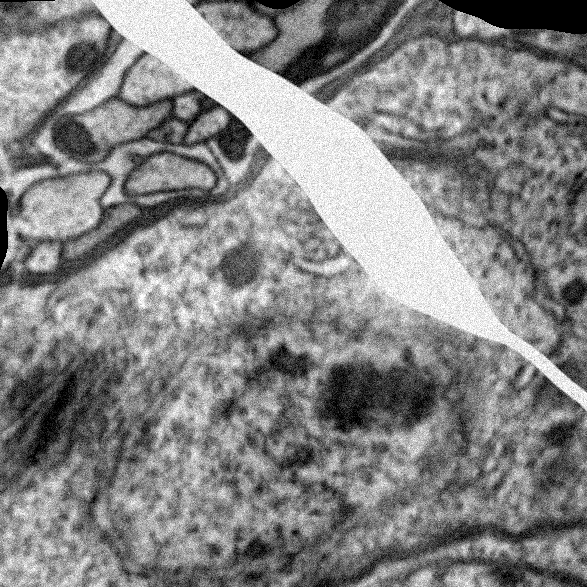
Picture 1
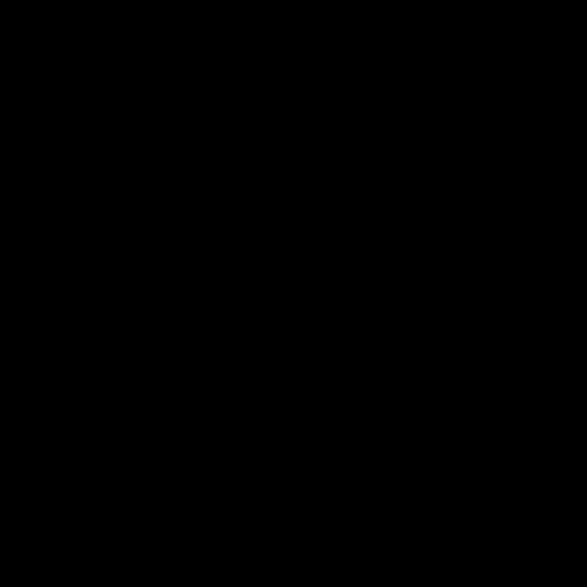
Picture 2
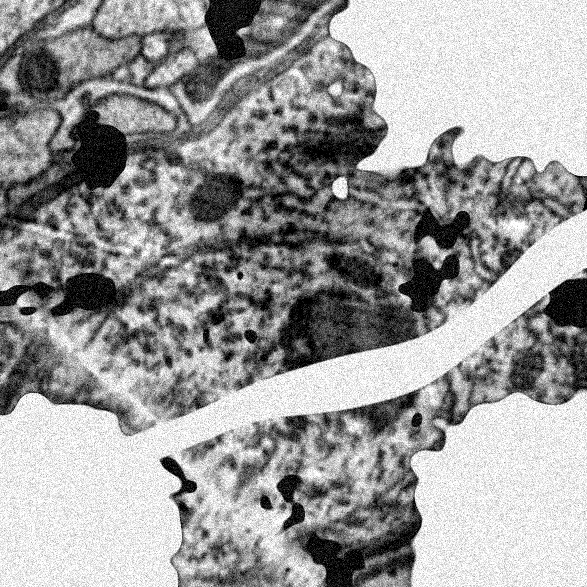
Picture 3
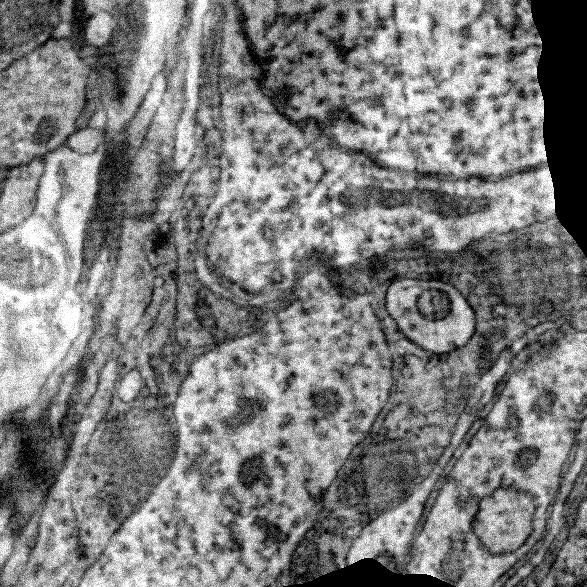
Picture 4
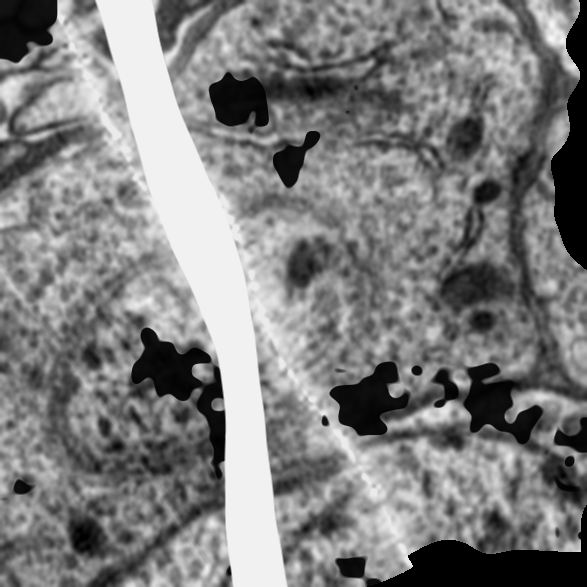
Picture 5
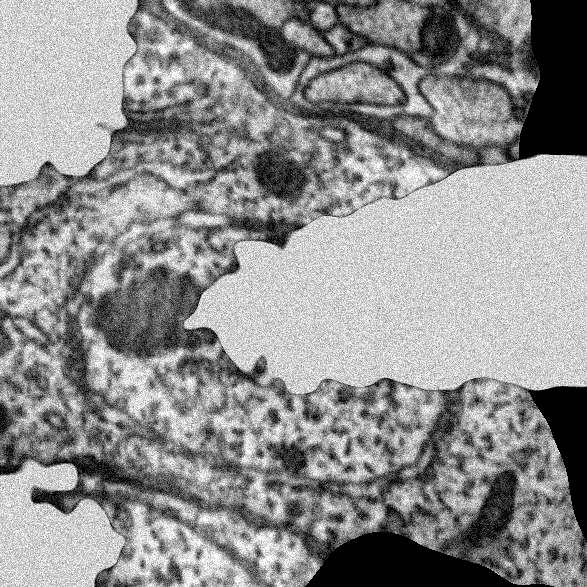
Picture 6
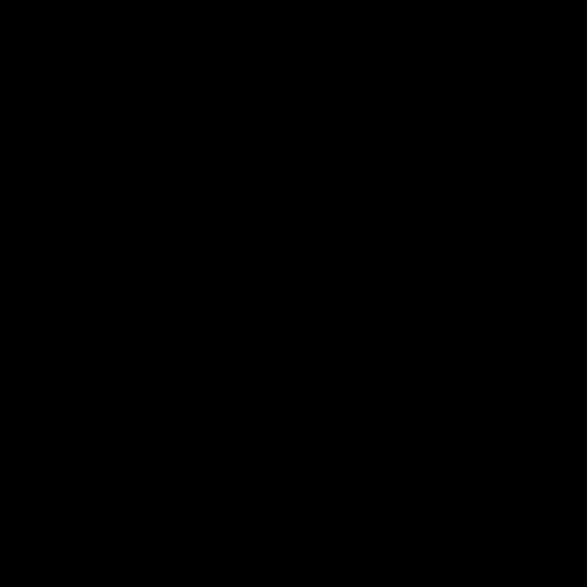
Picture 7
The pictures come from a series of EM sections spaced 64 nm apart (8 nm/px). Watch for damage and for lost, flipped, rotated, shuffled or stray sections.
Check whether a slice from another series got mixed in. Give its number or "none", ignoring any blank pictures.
4

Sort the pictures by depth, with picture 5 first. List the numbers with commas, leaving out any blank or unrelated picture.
5, 1, 6, 3

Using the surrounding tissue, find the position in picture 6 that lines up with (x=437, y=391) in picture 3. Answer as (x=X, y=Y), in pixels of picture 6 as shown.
(x=79, y=341)

